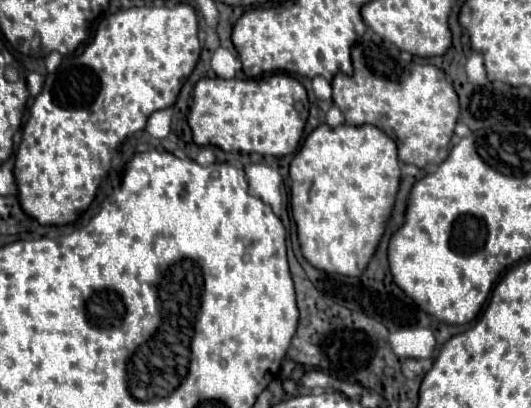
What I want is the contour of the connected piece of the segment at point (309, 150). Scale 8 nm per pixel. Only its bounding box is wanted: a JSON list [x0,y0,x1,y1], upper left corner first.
[291,125,401,277]

